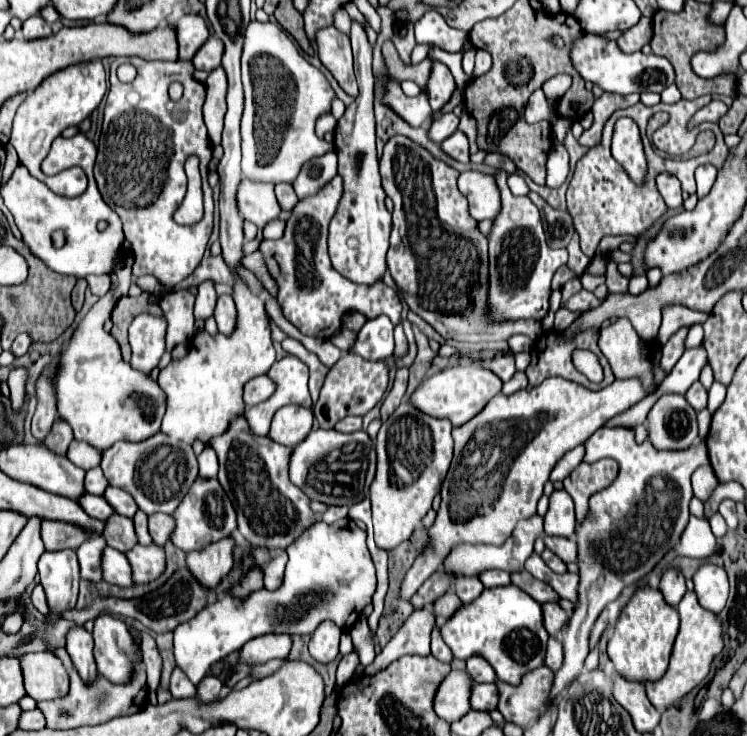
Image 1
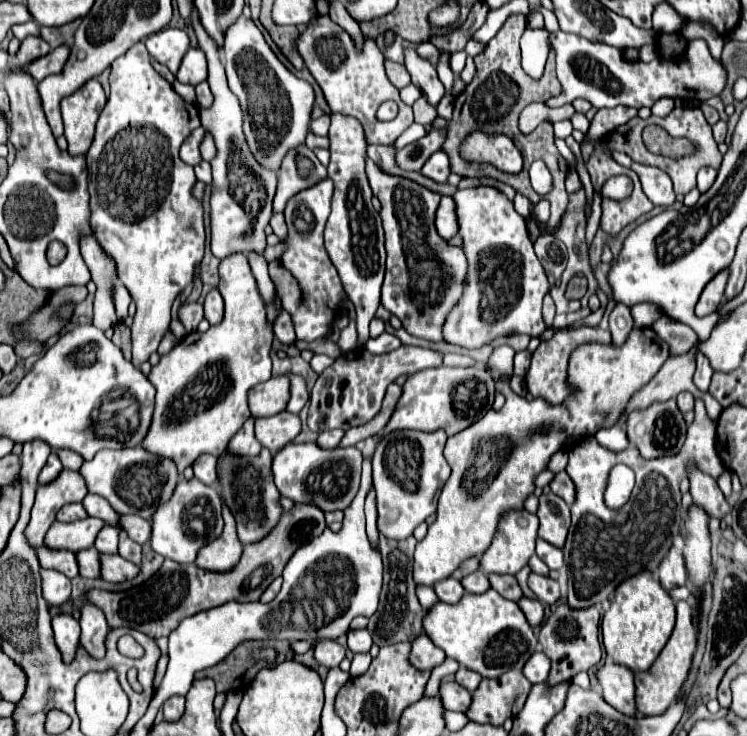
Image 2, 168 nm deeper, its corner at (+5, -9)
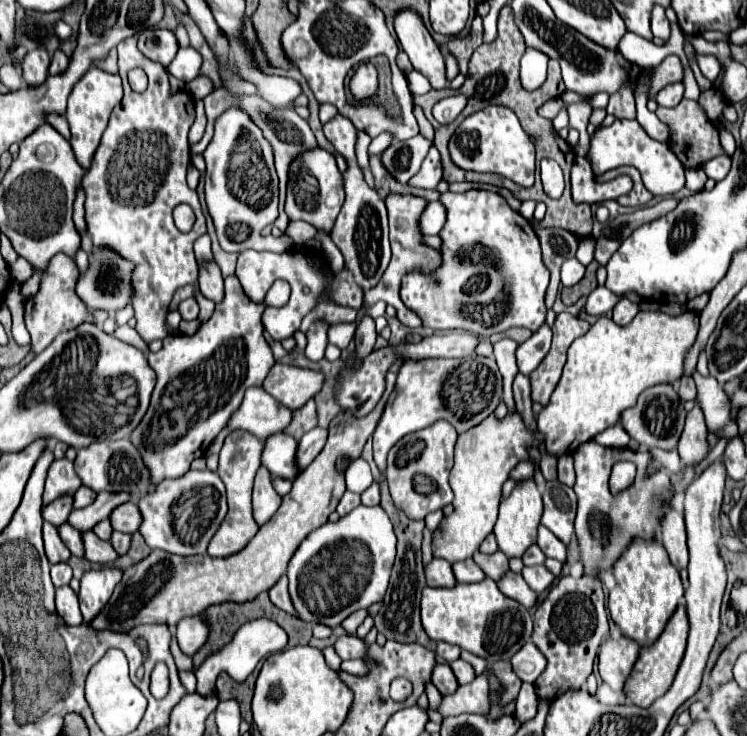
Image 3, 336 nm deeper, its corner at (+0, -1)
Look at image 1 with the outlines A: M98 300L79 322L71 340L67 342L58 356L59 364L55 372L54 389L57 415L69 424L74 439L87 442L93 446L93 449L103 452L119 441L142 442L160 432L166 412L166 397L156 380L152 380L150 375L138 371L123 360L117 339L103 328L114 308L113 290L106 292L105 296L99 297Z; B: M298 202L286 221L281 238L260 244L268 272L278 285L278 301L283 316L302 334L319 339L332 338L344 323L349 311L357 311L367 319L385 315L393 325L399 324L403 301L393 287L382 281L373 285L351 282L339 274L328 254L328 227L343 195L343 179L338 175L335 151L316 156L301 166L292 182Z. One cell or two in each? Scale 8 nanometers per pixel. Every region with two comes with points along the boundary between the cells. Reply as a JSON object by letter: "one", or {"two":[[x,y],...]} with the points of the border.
{"A":"one","B":{"two":[[337,175],[311,195],[298,199]]}}

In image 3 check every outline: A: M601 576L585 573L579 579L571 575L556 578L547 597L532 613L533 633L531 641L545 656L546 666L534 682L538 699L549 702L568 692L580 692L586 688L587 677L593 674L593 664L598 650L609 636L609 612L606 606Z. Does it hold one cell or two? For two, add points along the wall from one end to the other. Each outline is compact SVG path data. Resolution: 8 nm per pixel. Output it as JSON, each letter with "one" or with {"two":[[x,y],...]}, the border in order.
{"A":"one"}

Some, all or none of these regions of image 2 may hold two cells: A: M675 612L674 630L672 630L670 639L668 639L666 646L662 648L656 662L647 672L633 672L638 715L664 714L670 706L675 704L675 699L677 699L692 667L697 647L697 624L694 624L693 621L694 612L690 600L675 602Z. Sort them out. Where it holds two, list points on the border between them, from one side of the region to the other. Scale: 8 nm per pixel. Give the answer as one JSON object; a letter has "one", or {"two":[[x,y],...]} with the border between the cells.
{"A":"one"}

